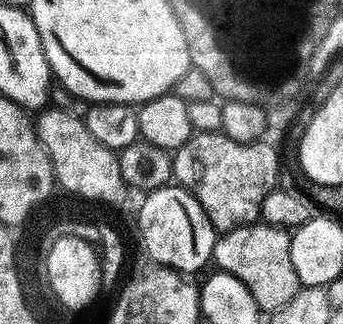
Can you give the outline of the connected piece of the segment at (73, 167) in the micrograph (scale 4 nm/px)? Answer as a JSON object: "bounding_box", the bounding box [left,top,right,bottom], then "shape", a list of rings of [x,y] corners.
{"bounding_box":[36,106,128,203],"shape":[[[51,106],[37,116],[36,130],[38,140],[42,142],[42,148],[46,150],[50,158],[55,184],[61,190],[63,187],[70,195],[79,195],[82,199],[95,199],[98,203],[118,203],[128,194],[124,177],[120,177],[120,165],[116,152],[108,149],[108,145],[100,145],[100,141],[96,141],[92,133],[88,133],[85,119],[76,117],[72,113],[64,113],[60,108]]]}

